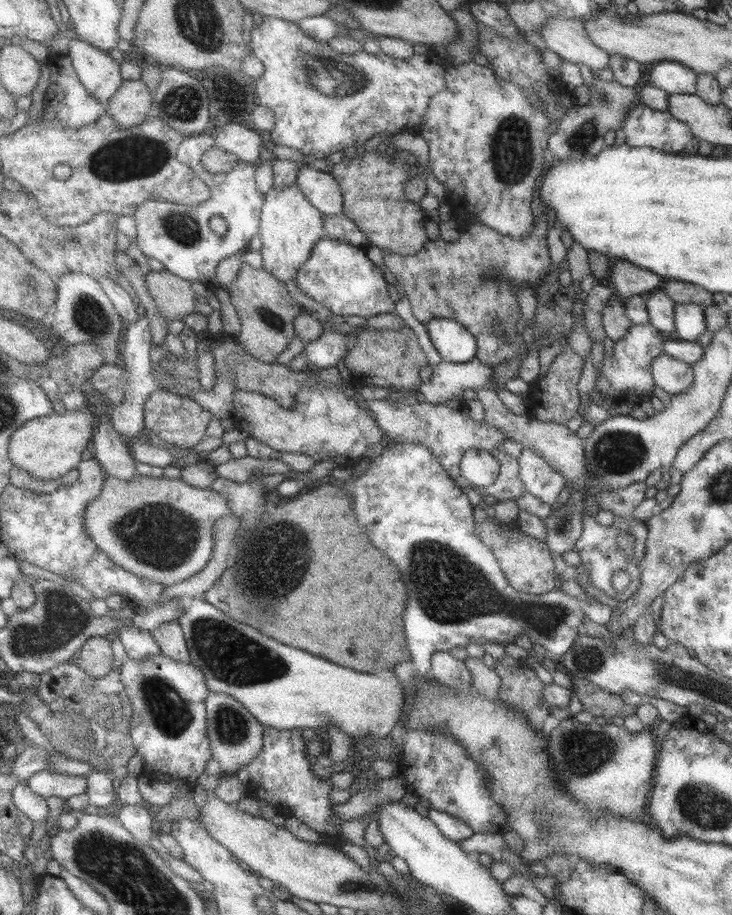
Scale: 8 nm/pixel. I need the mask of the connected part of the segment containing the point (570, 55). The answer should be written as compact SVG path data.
M552 16L547 24L542 26L542 33L549 50L553 51L571 63L585 64L593 74L601 68L608 68L608 58L606 50L601 50L590 38L585 22L581 19L565 18L564 16Z

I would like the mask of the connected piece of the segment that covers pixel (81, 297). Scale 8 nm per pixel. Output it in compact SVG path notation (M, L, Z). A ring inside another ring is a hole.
M81 272L63 274L58 283L58 300L49 323L58 330L59 336L69 345L96 344L104 355L107 365L115 365L121 356L121 342L127 331L127 324L96 277Z

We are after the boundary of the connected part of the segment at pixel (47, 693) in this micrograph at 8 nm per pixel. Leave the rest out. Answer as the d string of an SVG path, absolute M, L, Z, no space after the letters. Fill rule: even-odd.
M65 662L41 675L41 683L37 688L41 699L53 711L71 713L78 717L80 715L87 717L86 728L89 730L90 737L94 736L96 740L96 751L107 759L107 764L114 771L118 772L123 771L127 764L129 764L129 760L138 753L132 739L131 719L134 714L133 706L121 676L120 669L117 669L107 674L104 678L89 677L88 673L75 662Z

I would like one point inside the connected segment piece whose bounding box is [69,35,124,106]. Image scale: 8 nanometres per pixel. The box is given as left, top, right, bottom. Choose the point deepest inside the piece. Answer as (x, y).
(102, 75)

